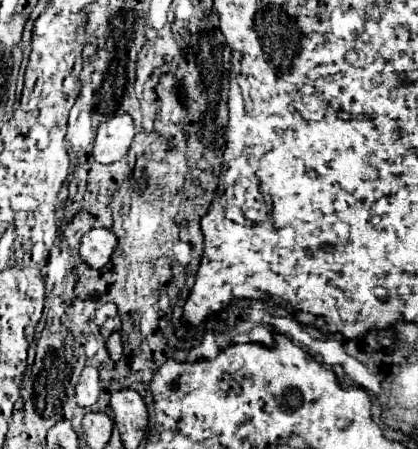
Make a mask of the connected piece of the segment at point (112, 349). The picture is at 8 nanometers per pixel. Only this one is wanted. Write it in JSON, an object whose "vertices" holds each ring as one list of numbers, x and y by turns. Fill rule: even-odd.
{"vertices":[[114,331,108,341,106,341,106,347,108,347,108,353,114,361,120,361,122,359,122,333,120,331]]}

